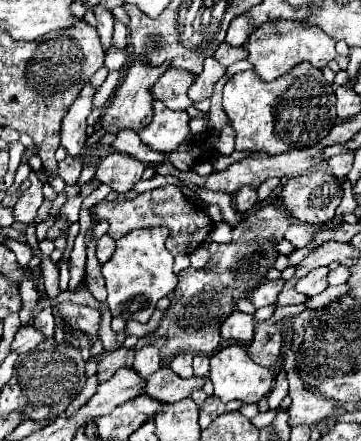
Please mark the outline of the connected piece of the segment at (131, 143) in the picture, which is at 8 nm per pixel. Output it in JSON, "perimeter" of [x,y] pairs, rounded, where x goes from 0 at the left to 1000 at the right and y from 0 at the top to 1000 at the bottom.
{"perimeter":[[[335,293],[319,324],[307,329],[313,342],[330,342],[330,347],[352,347],[407,374],[440,374],[440,370],[457,370],[463,365],[463,351],[457,347],[435,347],[435,342],[418,342],[407,329],[391,324],[391,315],[380,311],[380,302],[368,293]]]}

